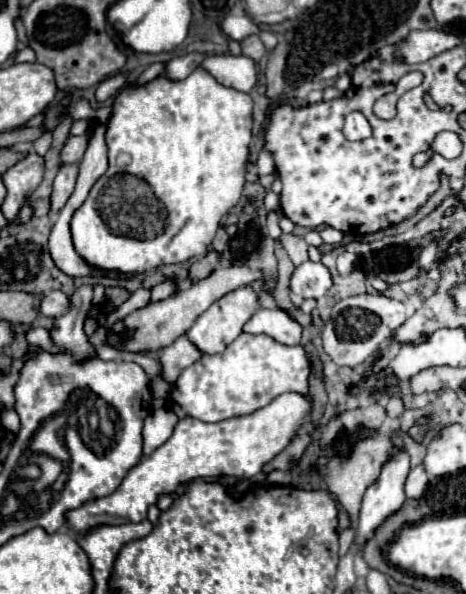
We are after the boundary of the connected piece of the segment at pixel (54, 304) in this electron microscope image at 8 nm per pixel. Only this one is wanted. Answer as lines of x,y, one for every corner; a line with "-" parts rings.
52,291
50,295
42,297
42,305
40,305
40,313
46,317
62,317
70,311
70,297
62,295
62,291

